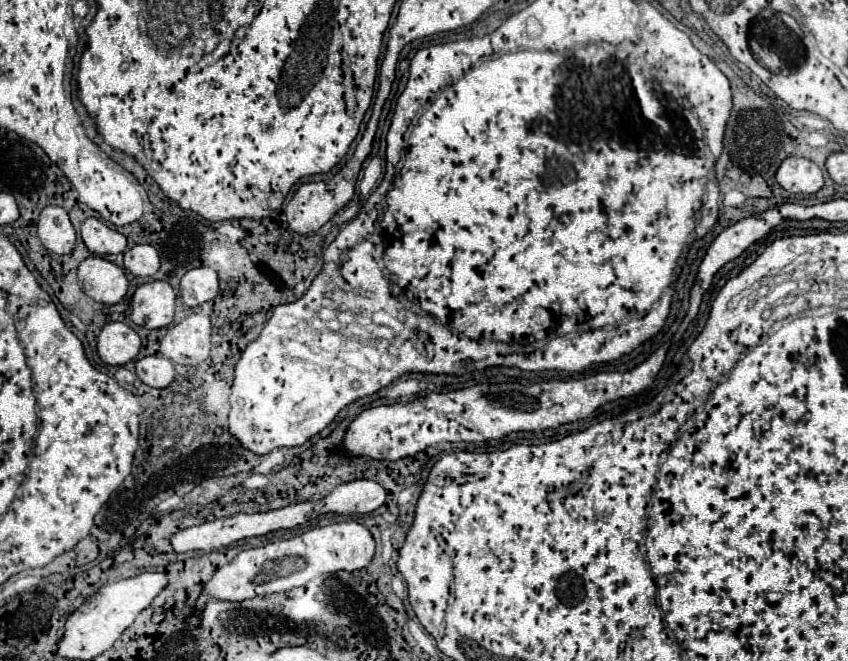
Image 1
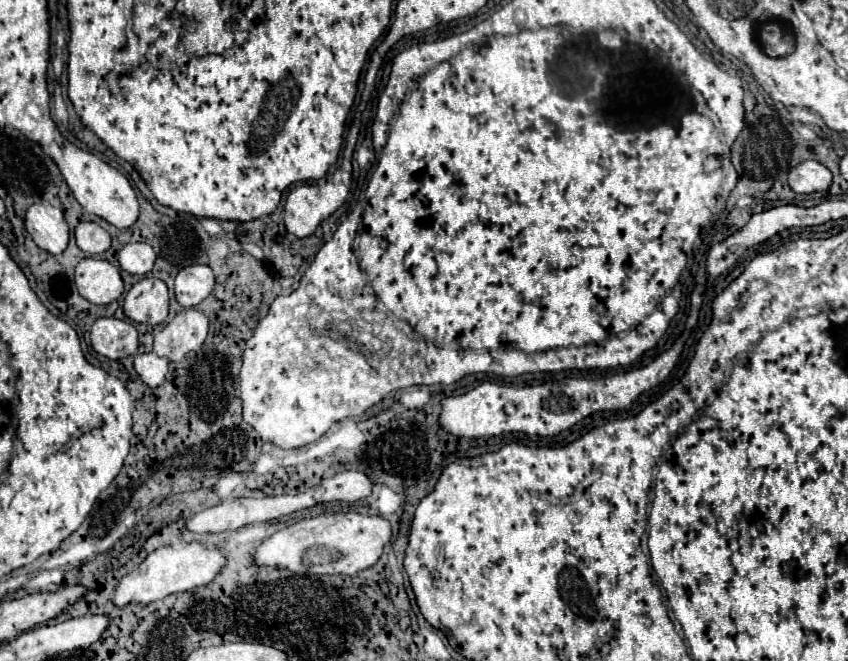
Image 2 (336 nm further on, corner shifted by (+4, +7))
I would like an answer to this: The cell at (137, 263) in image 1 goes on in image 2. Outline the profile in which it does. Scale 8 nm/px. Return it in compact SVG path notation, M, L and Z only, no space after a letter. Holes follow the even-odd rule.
M129 243L117 253L117 261L131 275L147 275L155 263L155 251L149 243Z

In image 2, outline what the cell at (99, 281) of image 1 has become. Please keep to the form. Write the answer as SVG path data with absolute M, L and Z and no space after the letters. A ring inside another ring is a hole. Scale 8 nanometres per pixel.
M85 257L75 267L75 285L81 297L95 305L109 305L123 293L119 269L105 259Z

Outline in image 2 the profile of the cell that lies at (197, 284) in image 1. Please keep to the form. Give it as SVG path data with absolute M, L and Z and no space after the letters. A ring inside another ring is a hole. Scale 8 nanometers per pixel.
M189 265L175 277L175 299L181 307L195 307L209 297L215 285L215 275L207 265Z

